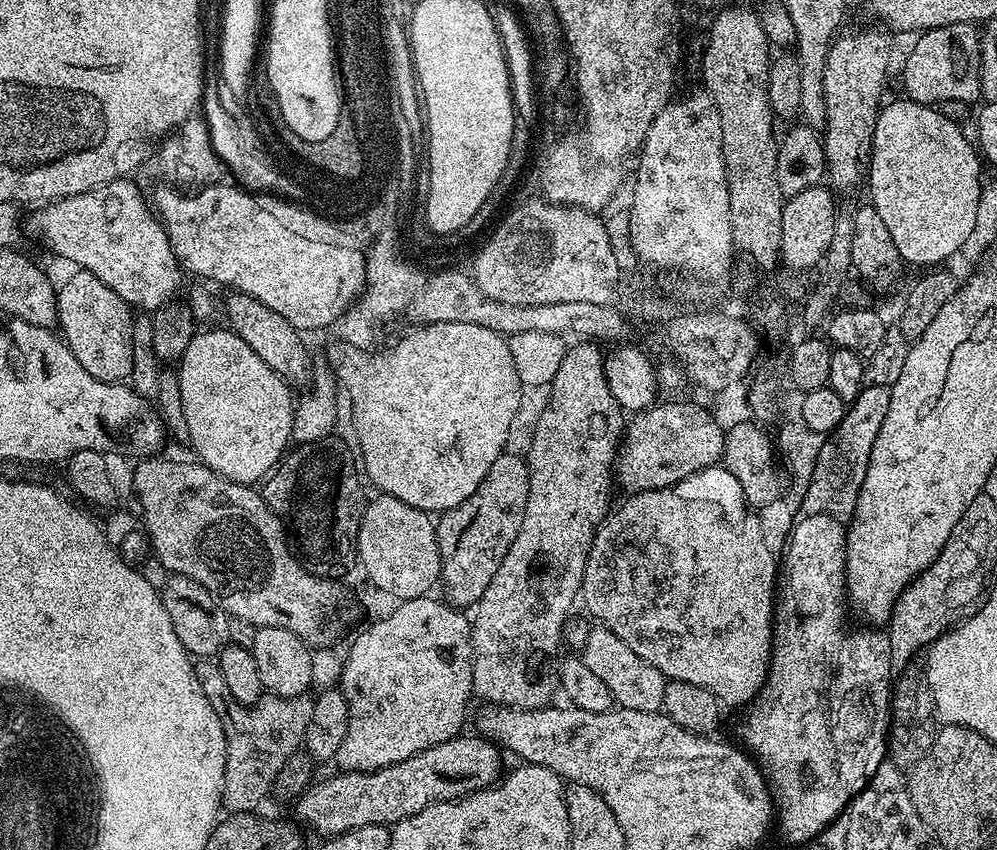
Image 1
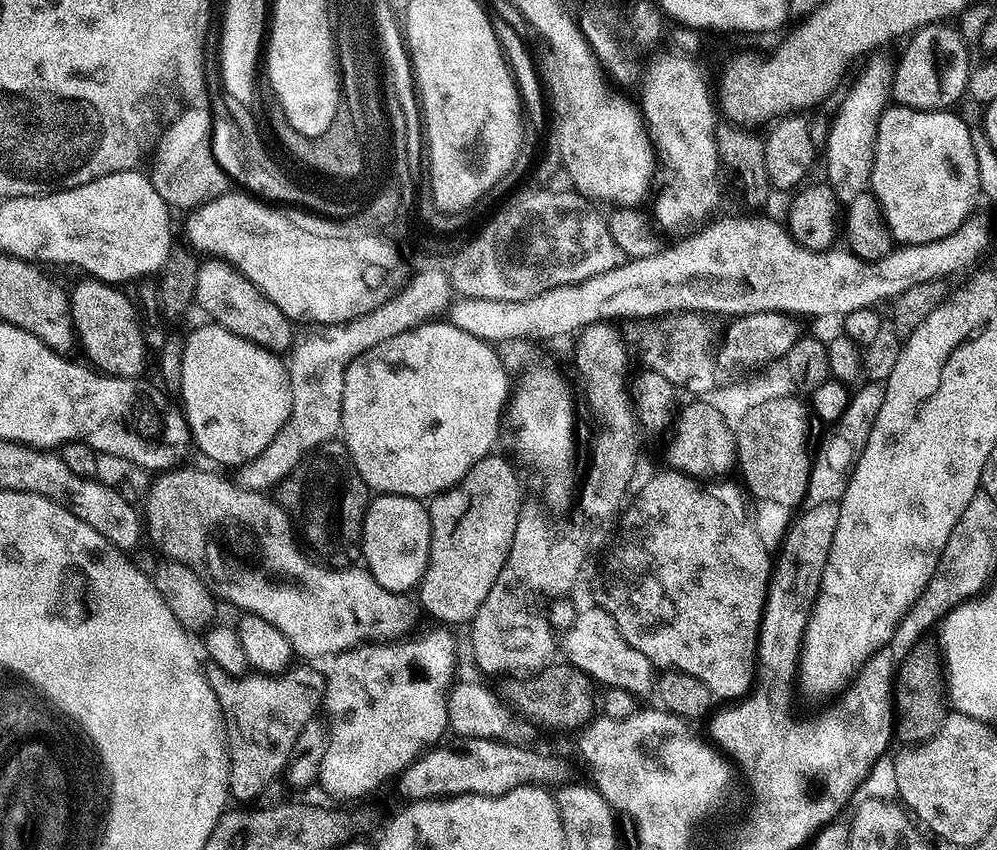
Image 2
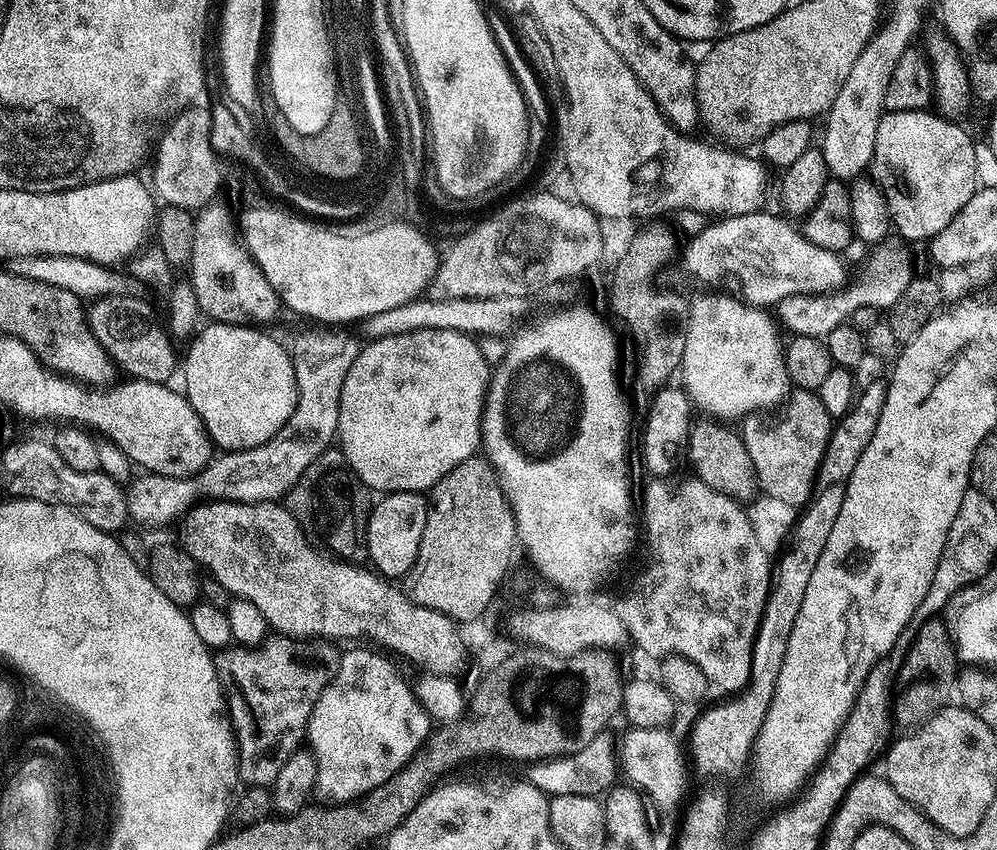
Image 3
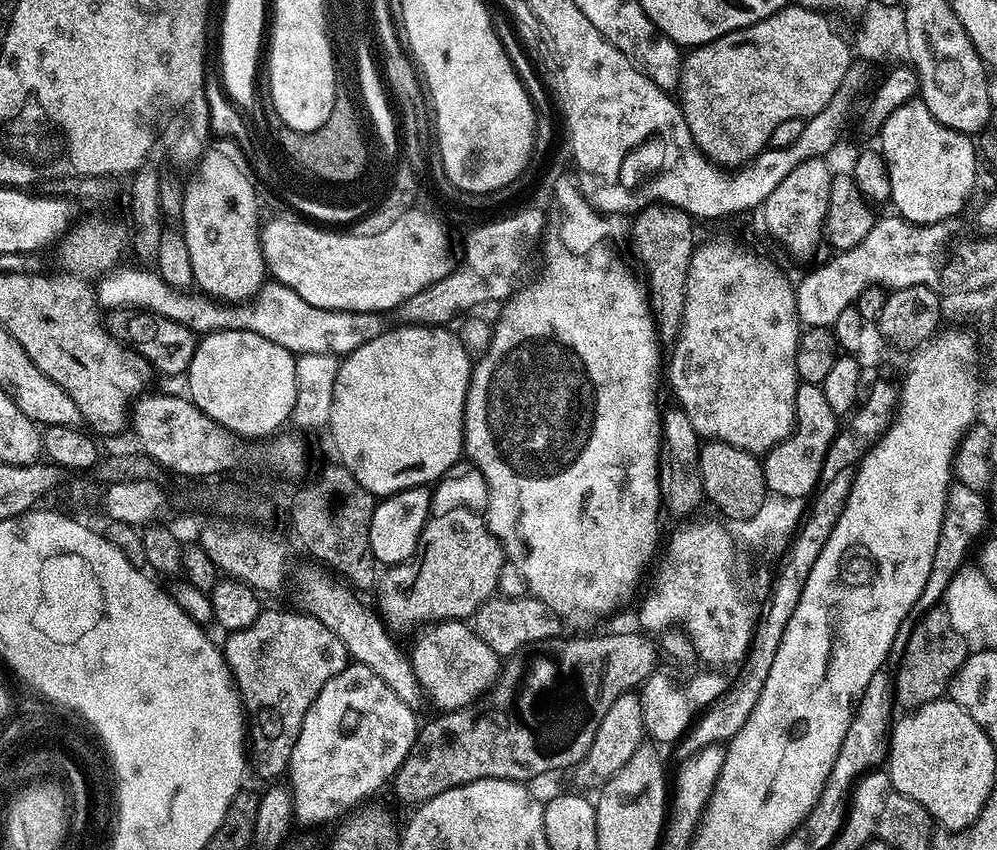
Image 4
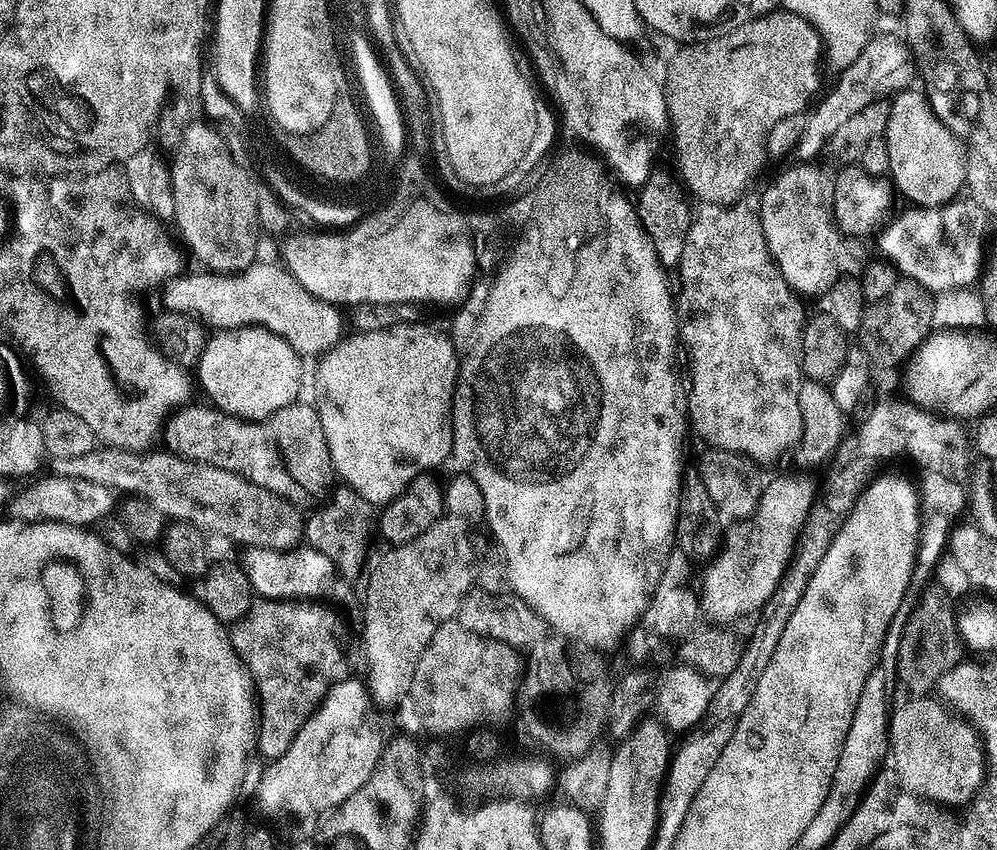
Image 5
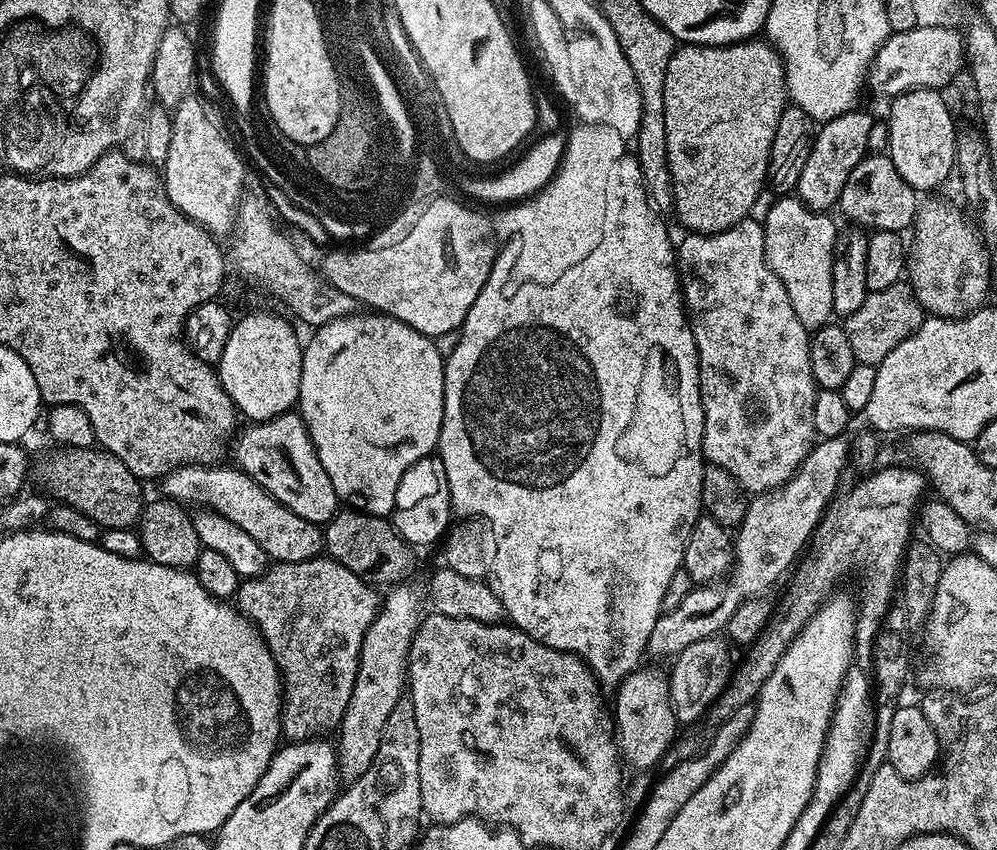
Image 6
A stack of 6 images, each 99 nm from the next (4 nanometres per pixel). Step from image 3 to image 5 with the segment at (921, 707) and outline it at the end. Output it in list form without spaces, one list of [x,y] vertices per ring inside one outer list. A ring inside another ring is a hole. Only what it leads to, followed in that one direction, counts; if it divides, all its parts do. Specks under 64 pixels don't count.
[[[935,582],[929,583],[930,586],[920,596],[920,601],[912,608],[912,613],[908,616],[908,621],[902,624],[900,628],[900,645],[896,651],[896,663],[894,671],[900,675],[900,680],[909,688],[912,694],[928,694],[928,692],[937,687],[946,674],[954,665],[961,663],[960,648],[962,649],[962,637],[958,631],[958,612],[952,609],[954,604],[953,597],[948,596],[946,590],[940,584]]]

